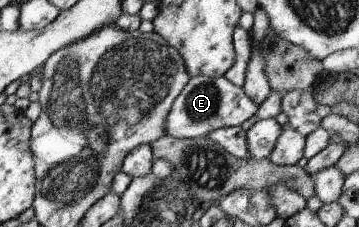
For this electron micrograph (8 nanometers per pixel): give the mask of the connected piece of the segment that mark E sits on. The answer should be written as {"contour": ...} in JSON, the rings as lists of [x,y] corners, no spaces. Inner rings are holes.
{"contour":[[[196,75],[189,78],[180,94],[173,100],[169,113],[165,116],[165,135],[176,139],[204,137],[219,128],[245,126],[255,114],[257,106],[249,100],[241,87],[234,86],[223,76],[208,78]]]}

